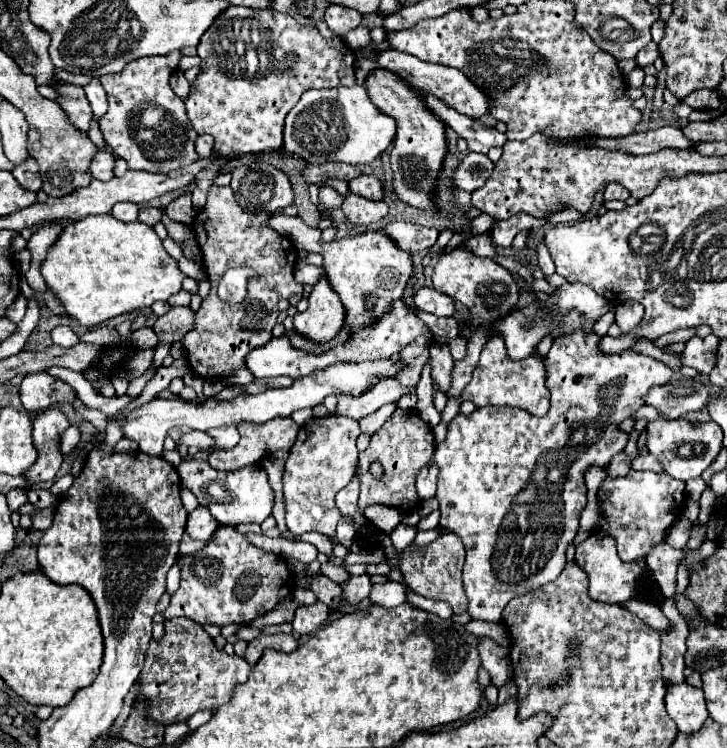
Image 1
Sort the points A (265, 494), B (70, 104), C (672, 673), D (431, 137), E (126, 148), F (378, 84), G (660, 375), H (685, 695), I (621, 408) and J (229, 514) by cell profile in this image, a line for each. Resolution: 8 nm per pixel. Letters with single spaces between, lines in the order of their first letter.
A J
B
C
D F
E
G I
H

